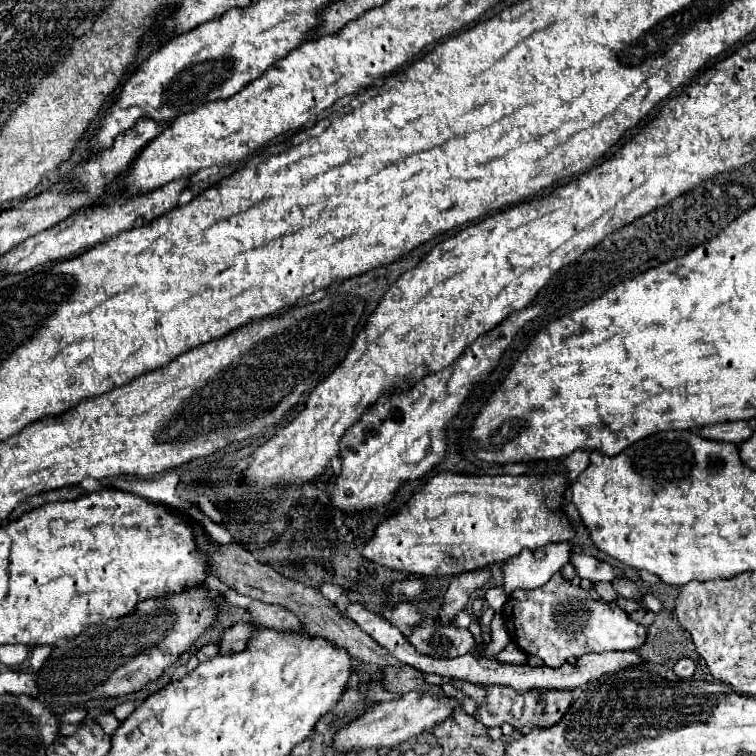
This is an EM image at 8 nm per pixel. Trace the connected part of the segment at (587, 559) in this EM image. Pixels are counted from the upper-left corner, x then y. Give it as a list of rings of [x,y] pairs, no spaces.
[[[572,554],[570,556],[570,564],[576,568],[576,574],[580,578],[592,580],[592,582],[610,582],[612,578],[620,576],[622,572],[614,566],[610,566],[604,560],[598,560],[594,556],[586,556],[586,554]]]

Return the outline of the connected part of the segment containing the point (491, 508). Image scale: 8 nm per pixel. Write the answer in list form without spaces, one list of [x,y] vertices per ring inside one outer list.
[[[442,472],[430,478],[426,486],[414,492],[410,502],[398,516],[388,518],[376,528],[374,538],[364,548],[364,556],[372,562],[388,566],[392,570],[424,574],[424,576],[454,576],[470,570],[484,568],[488,564],[504,562],[522,548],[536,550],[548,542],[566,542],[574,536],[574,528],[558,512],[566,480],[558,474],[550,478],[528,476],[486,476],[486,474],[452,474]]]

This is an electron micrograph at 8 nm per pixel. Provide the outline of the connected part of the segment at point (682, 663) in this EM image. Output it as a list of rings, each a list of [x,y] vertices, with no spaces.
[[[683,657],[675,664],[673,671],[676,676],[683,680],[689,680],[696,670],[696,661],[691,658]]]

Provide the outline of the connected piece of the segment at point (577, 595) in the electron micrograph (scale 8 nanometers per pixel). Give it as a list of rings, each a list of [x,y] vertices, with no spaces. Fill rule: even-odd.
[[[560,574],[550,578],[542,588],[516,590],[510,594],[504,610],[508,634],[526,654],[540,656],[546,666],[560,666],[568,658],[578,658],[590,652],[636,650],[644,644],[646,628],[632,622],[624,610],[600,600],[596,592],[574,588]]]

